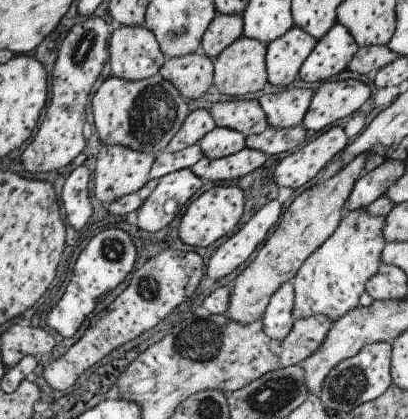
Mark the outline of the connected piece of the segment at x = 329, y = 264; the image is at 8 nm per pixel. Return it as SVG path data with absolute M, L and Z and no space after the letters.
M366 208L344 211L340 224L331 237L316 249L291 280L294 285L295 319L325 314L337 321L349 310L359 306L359 297L366 291L366 283L378 272L381 254L386 244L383 226L386 216L372 216Z

